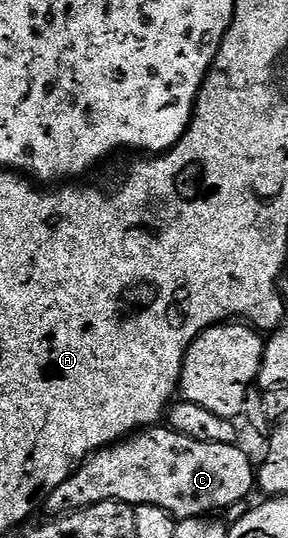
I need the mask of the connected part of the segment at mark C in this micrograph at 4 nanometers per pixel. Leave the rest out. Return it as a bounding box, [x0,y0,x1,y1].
[45,426,256,521]

